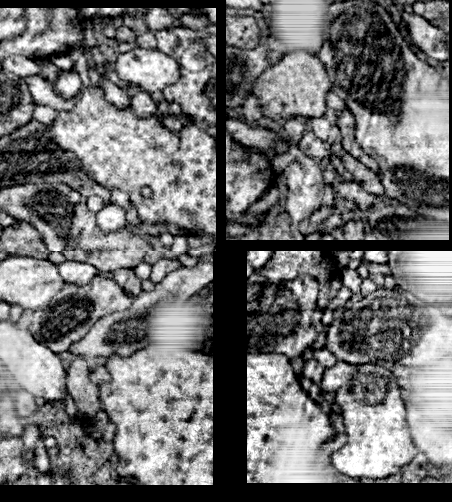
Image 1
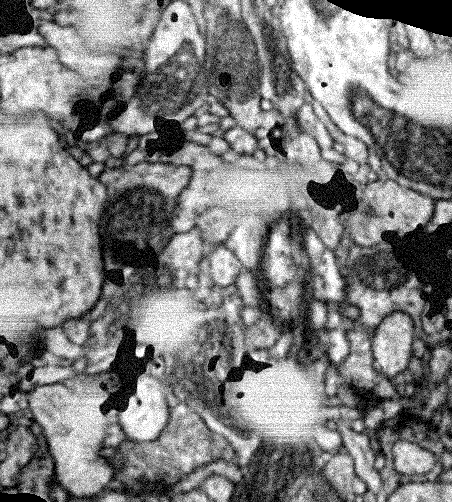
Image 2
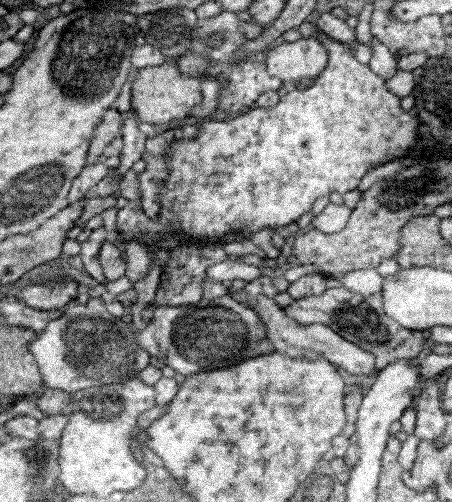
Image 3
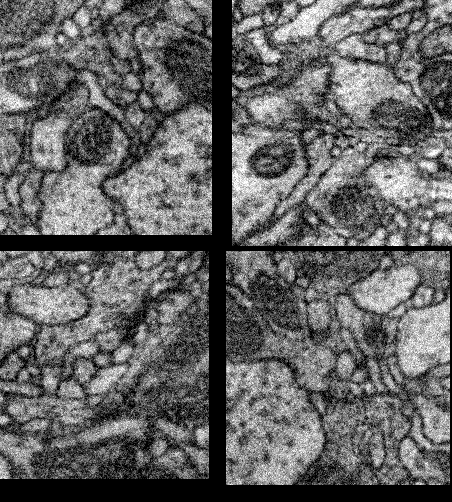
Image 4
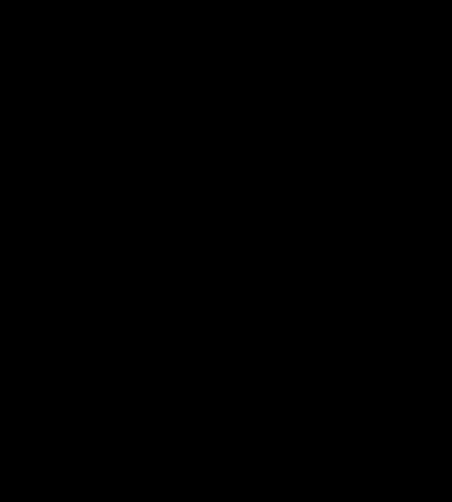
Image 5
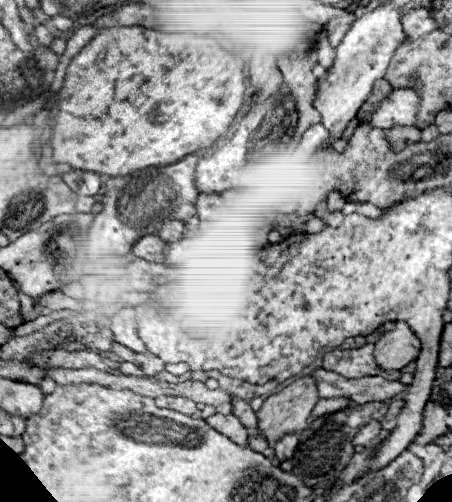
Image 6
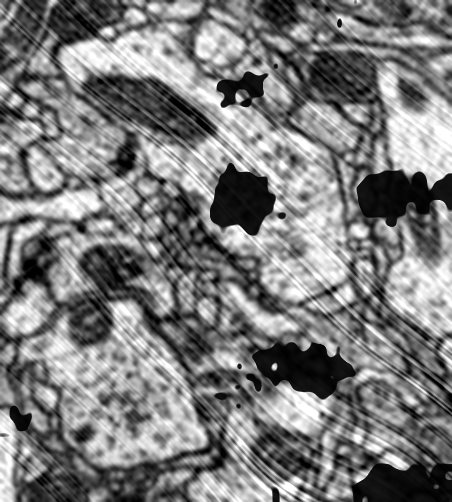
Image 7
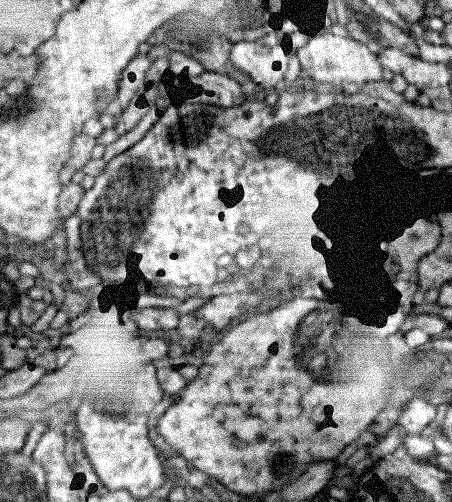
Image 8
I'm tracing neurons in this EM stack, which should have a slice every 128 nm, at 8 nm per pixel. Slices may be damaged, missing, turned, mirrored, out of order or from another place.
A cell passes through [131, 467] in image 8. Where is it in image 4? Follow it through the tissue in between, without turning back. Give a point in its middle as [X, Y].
[73, 209]

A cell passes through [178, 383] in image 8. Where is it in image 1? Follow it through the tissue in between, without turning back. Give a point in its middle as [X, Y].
[314, 371]

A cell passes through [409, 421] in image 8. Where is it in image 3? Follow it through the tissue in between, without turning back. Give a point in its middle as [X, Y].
[290, 339]

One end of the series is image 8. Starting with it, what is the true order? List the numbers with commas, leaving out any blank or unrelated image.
8, 7, 6, 3, 1, 2, 4

